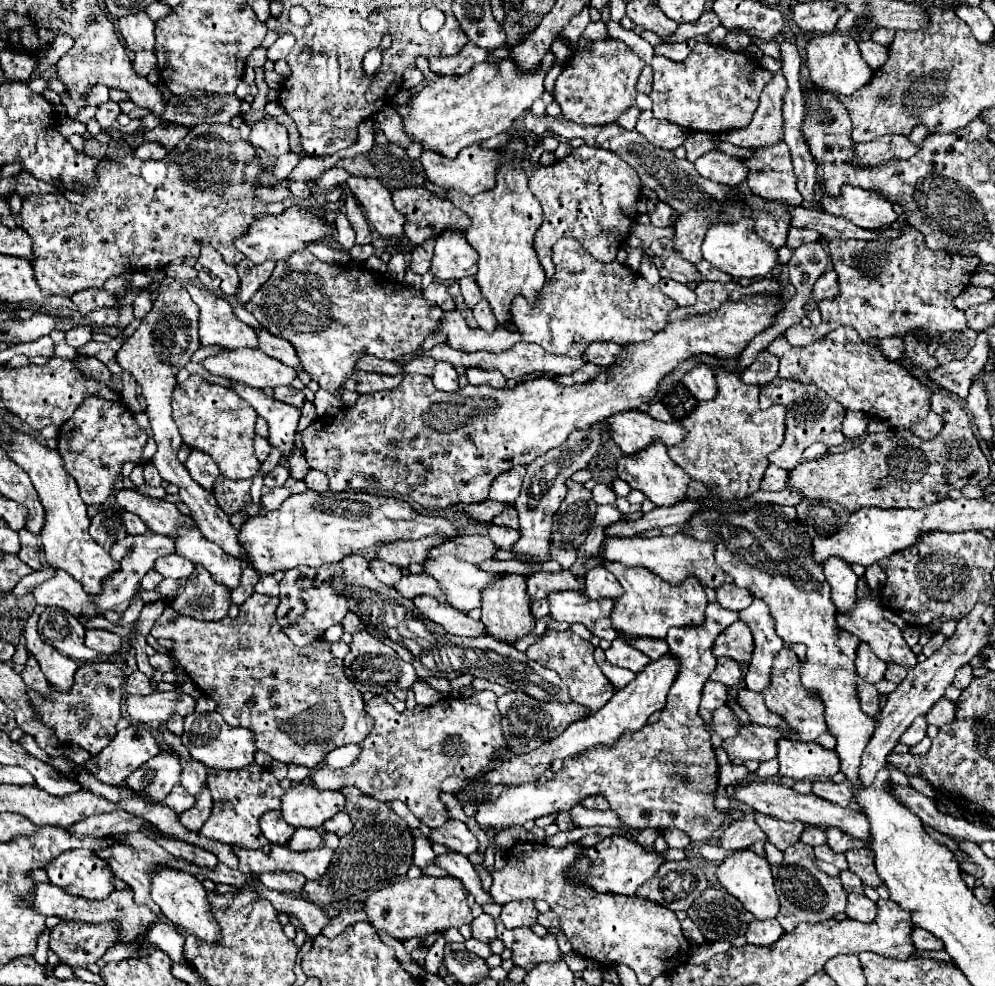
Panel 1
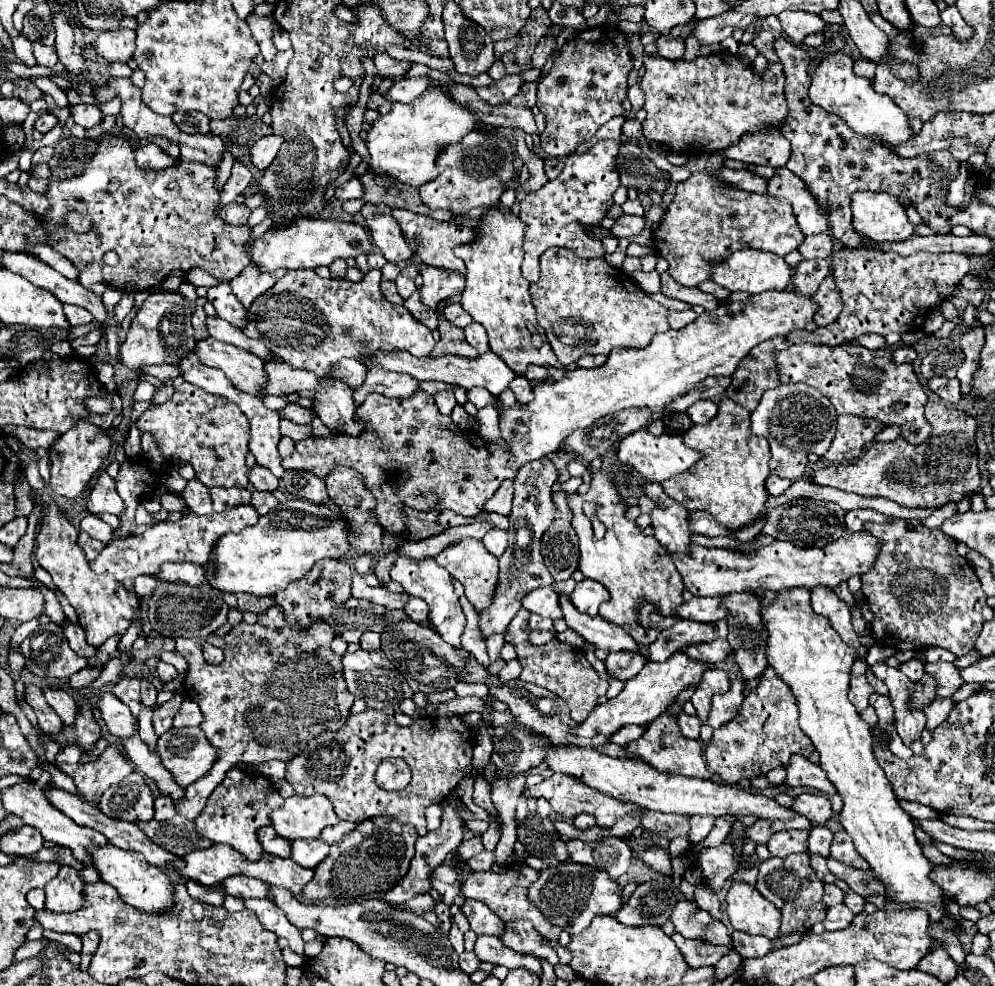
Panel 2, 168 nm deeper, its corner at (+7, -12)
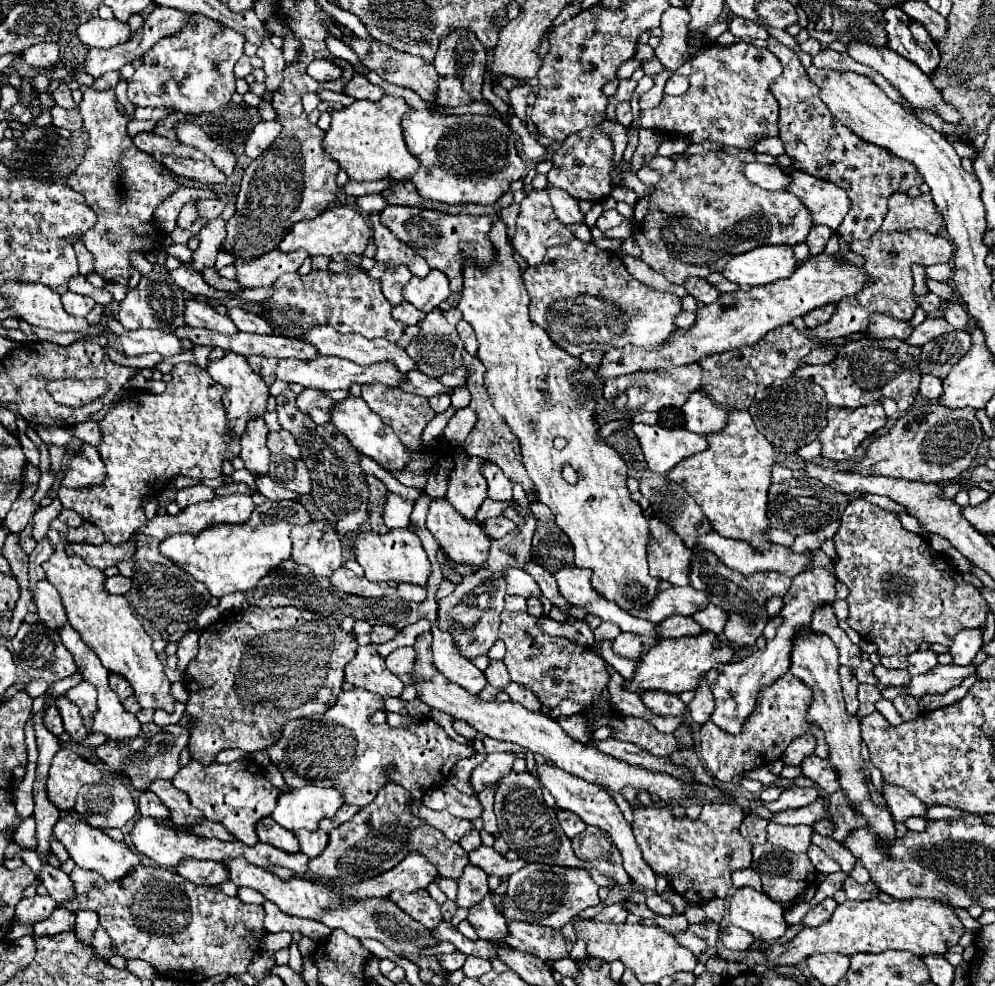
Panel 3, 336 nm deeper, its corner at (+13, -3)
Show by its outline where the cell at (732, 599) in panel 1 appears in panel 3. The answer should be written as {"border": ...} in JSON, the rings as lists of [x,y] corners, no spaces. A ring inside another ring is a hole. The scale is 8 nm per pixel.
{"border":[[[685,585],[685,587],[669,587],[667,591],[657,593],[655,599],[651,603],[647,603],[645,607],[633,607],[627,613],[633,617],[639,617],[639,619],[647,619],[657,625],[665,617],[693,615],[693,613],[705,609],[707,605],[709,605],[709,599],[703,591],[697,591],[695,587]]]}

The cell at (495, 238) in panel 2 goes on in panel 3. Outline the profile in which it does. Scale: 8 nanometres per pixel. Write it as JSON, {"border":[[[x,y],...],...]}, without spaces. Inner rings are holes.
{"border":[[[501,219],[493,223],[493,229],[491,229],[491,233],[489,233],[489,239],[491,239],[491,243],[493,243],[495,249],[497,249],[497,261],[495,261],[495,265],[491,265],[491,267],[485,269],[485,271],[477,269],[469,259],[465,261],[463,293],[461,293],[461,299],[459,299],[457,309],[463,313],[463,319],[465,319],[465,321],[475,329],[475,333],[477,333],[477,341],[479,341],[479,353],[477,353],[477,357],[479,357],[479,361],[481,361],[481,363],[485,365],[485,369],[487,369],[485,385],[487,385],[487,389],[489,389],[489,393],[491,393],[493,407],[495,407],[495,409],[499,411],[499,415],[507,421],[507,425],[511,427],[511,431],[519,437],[523,463],[525,463],[525,469],[527,469],[529,477],[533,479],[533,483],[535,483],[535,487],[537,487],[539,501],[545,503],[545,505],[555,513],[555,525],[571,539],[573,549],[575,549],[575,565],[577,565],[577,567],[583,567],[583,569],[591,569],[591,571],[593,571],[593,575],[591,575],[593,587],[595,587],[605,599],[615,601],[621,609],[627,609],[627,611],[629,611],[629,609],[635,607],[635,605],[647,605],[647,603],[655,597],[657,585],[659,585],[659,579],[655,579],[655,577],[649,575],[649,565],[647,565],[647,523],[649,523],[649,521],[645,519],[645,515],[643,515],[639,503],[635,503],[635,501],[629,497],[631,493],[629,493],[629,489],[627,489],[627,465],[625,465],[625,461],[621,459],[621,455],[619,455],[605,439],[599,437],[599,425],[593,421],[593,417],[595,417],[595,405],[597,405],[597,401],[603,397],[603,383],[599,381],[599,377],[597,377],[597,373],[595,373],[593,367],[587,367],[579,357],[569,355],[569,353],[567,353],[565,349],[561,349],[555,341],[551,341],[549,335],[547,335],[541,327],[537,327],[537,325],[531,323],[531,319],[529,319],[529,295],[527,295],[527,289],[525,289],[525,285],[523,285],[523,277],[521,277],[519,265],[517,265],[517,261],[513,259],[513,253],[511,253],[513,249],[511,249],[511,245],[509,245],[509,241],[507,241],[507,225],[505,225]],[[559,437],[567,441],[567,445],[565,445],[563,449],[557,449],[557,447],[553,445],[553,441],[559,439]],[[563,465],[571,465],[571,467],[577,471],[577,483],[575,483],[575,485],[569,485],[567,481],[563,481],[563,477],[561,477]]]}

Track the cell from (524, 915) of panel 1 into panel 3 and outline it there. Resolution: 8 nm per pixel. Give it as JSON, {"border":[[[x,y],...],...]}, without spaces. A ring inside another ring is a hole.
{"border":[[[509,923],[505,943],[517,951],[535,955],[541,961],[569,957],[569,951],[573,949],[573,941],[569,941],[561,931],[531,923]]]}

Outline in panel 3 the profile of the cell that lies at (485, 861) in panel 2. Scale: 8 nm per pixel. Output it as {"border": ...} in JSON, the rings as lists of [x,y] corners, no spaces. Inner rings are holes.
{"border":[[[479,845],[477,849],[473,849],[469,853],[469,861],[473,865],[481,867],[487,873],[487,877],[493,877],[493,875],[495,877],[509,877],[515,871],[519,871],[519,867],[525,867],[523,859],[509,861],[503,855],[499,855],[493,847],[485,847],[485,845]]]}

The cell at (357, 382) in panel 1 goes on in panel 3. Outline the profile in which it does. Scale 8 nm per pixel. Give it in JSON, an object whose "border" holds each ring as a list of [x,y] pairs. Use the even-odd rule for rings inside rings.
{"border":[[[215,333],[211,337],[211,347],[221,347],[225,351],[235,351],[239,355],[263,355],[263,357],[279,357],[279,359],[315,359],[313,347],[307,343],[299,343],[297,339],[277,337],[277,335],[225,335]]]}

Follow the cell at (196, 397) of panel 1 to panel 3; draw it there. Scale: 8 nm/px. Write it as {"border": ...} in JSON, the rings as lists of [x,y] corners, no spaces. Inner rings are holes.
{"border":[[[177,363],[173,379],[161,395],[133,393],[123,397],[99,421],[99,453],[105,463],[105,479],[99,487],[59,487],[57,499],[63,509],[77,511],[87,523],[99,527],[109,543],[123,543],[147,523],[143,499],[155,497],[173,477],[213,479],[221,475],[221,463],[239,455],[239,439],[231,437],[229,449],[223,443],[227,415],[223,411],[223,387],[205,369]],[[89,507],[97,511],[89,511]]]}

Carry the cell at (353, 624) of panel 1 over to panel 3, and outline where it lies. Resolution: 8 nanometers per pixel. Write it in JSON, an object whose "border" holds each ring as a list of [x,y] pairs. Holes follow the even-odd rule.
{"border":[[[375,625],[373,631],[371,631],[371,641],[373,641],[375,645],[387,643],[387,641],[391,641],[397,633],[399,633],[399,629],[395,629],[395,627],[389,627],[389,625]]]}

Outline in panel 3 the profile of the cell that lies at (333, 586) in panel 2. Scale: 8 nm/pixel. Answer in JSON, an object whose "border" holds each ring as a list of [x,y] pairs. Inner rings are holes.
{"border":[[[313,519],[309,525],[295,525],[291,531],[293,559],[311,567],[313,573],[329,577],[343,563],[343,543],[335,527]]]}

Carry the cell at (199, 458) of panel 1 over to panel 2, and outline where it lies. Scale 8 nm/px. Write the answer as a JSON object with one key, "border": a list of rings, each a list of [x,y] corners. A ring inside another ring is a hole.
{"border":[[[193,478],[187,482],[185,490],[181,492],[185,504],[189,506],[189,510],[193,514],[211,514],[213,508],[211,508],[211,496],[209,496],[209,488],[199,480],[199,478]]]}

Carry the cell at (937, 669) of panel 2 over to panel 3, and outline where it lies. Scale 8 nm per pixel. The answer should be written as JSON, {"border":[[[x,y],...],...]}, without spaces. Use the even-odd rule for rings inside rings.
{"border":[[[917,649],[915,653],[907,655],[907,671],[909,675],[923,675],[937,665],[937,653],[931,649]]]}

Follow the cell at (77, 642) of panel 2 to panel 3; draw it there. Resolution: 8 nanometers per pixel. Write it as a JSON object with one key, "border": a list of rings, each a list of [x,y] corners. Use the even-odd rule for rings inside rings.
{"border":[[[41,579],[35,585],[33,601],[37,605],[37,613],[41,615],[41,619],[47,627],[61,627],[63,623],[67,623],[59,593],[47,579]]]}

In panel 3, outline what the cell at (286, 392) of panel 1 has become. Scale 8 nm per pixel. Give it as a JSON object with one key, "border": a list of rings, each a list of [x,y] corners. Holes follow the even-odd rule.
{"border":[[[305,389],[297,397],[297,405],[301,407],[301,411],[311,415],[311,419],[317,425],[323,425],[323,423],[331,423],[331,411],[337,407],[337,401],[329,399],[323,391]]]}

